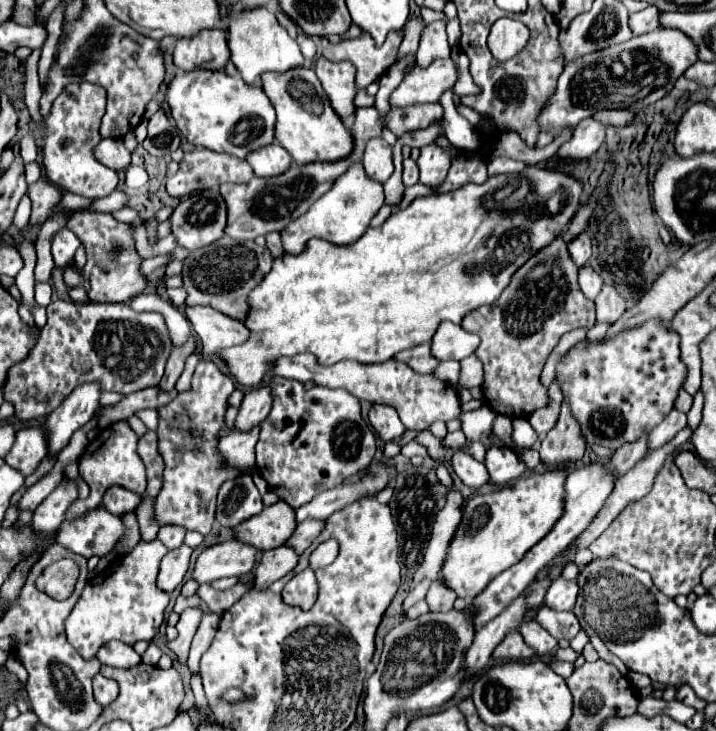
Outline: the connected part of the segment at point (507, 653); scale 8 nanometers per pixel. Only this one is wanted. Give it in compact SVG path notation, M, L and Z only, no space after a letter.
M513 631L509 633L495 649L493 659L495 661L529 661L535 657L535 651L531 647L527 647L527 643L523 641L523 637Z

